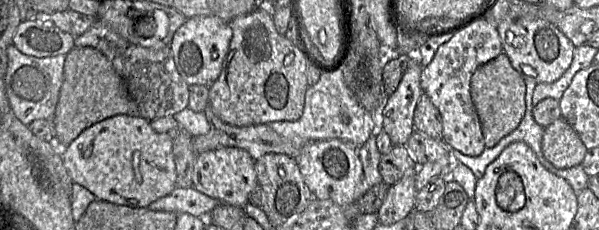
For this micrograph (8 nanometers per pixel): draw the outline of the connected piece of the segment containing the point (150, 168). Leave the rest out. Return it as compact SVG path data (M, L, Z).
M118 114L93 124L66 146L61 158L73 182L87 188L96 199L114 204L146 208L152 202L170 194L176 187L172 139L154 131L150 121L140 116Z

